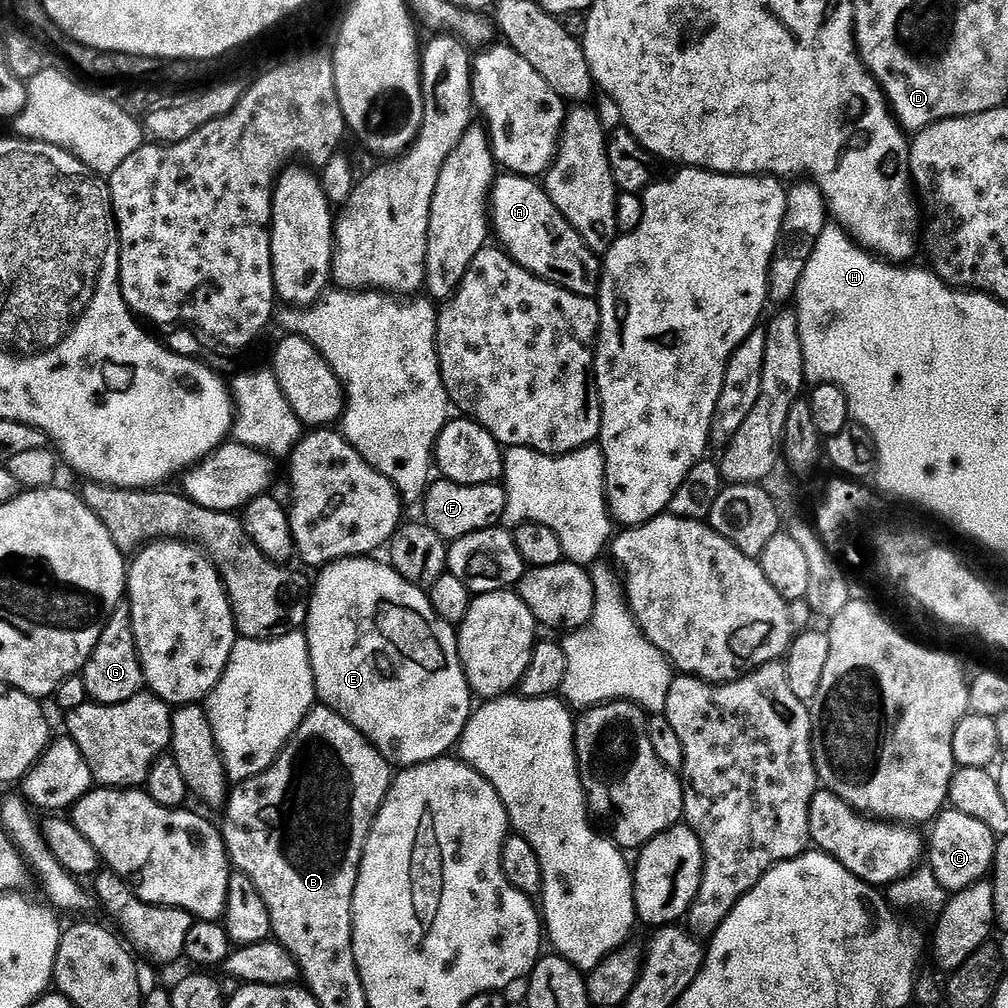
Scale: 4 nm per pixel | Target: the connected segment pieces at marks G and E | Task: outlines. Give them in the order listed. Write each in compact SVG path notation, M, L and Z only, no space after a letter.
M121 602L114 614L110 614L102 630L102 638L98 638L98 646L94 646L90 658L84 663L82 675L89 701L97 704L121 704L134 698L145 687L144 671L134 638L132 607L127 602Z
M353 556L351 560L336 560L333 564L325 564L323 568L319 569L317 576L320 577L314 580L310 588L306 635L319 703L333 708L334 711L344 716L346 722L355 726L386 757L389 764L403 770L412 768L415 764L425 764L431 760L447 757L451 753L448 751L451 748L453 751L459 745L460 736L466 730L468 720L474 711L474 703L472 704L474 693L471 686L468 685L466 674L462 670L457 629L438 615L425 589L406 582L406 578L402 578L402 574L394 571L391 563L383 563L379 564L376 558Z

